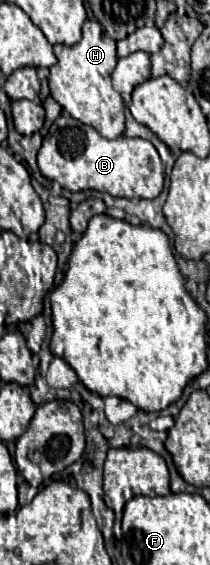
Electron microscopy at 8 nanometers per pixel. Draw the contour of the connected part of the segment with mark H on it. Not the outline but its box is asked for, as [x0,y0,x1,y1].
[48,21,124,139]

